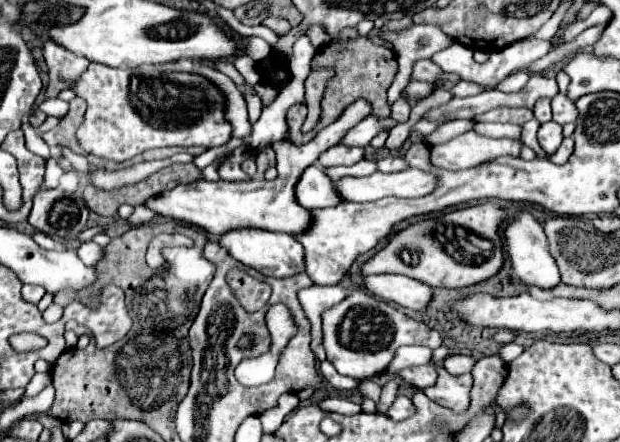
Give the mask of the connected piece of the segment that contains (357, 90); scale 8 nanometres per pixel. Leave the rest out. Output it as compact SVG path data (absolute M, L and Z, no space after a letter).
M402 17L402 19L396 19L396 21L386 21L382 29L372 29L372 33L368 37L358 37L358 39L344 41L344 43L328 43L326 47L322 47L314 55L312 69L334 69L334 75L328 79L326 91L322 95L322 123L318 123L318 127L314 131L310 131L310 139L320 129L334 123L342 115L342 111L348 105L352 105L356 99L372 101L374 117L390 117L390 107L386 103L386 91L388 91L388 87L390 87L390 83L396 75L398 63L396 63L394 51L380 49L378 45L372 43L372 37L380 37L382 31L404 31L410 25L412 25L410 17Z

